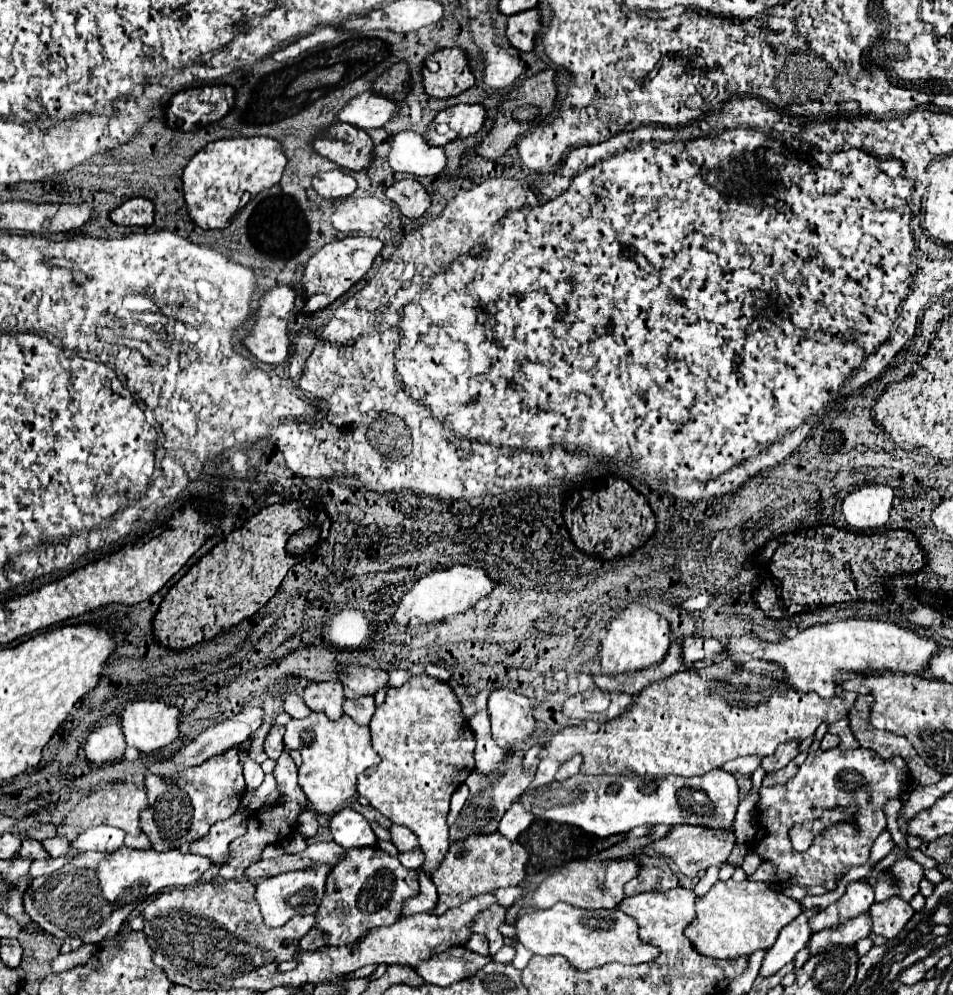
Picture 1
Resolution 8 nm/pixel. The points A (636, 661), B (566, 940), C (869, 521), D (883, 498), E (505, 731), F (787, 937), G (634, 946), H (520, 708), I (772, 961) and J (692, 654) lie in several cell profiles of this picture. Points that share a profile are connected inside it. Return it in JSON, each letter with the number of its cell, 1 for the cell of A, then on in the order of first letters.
{"A":1,"B":2,"C":3,"D":3,"E":4,"F":5,"G":2,"H":4,"I":5,"J":6}

